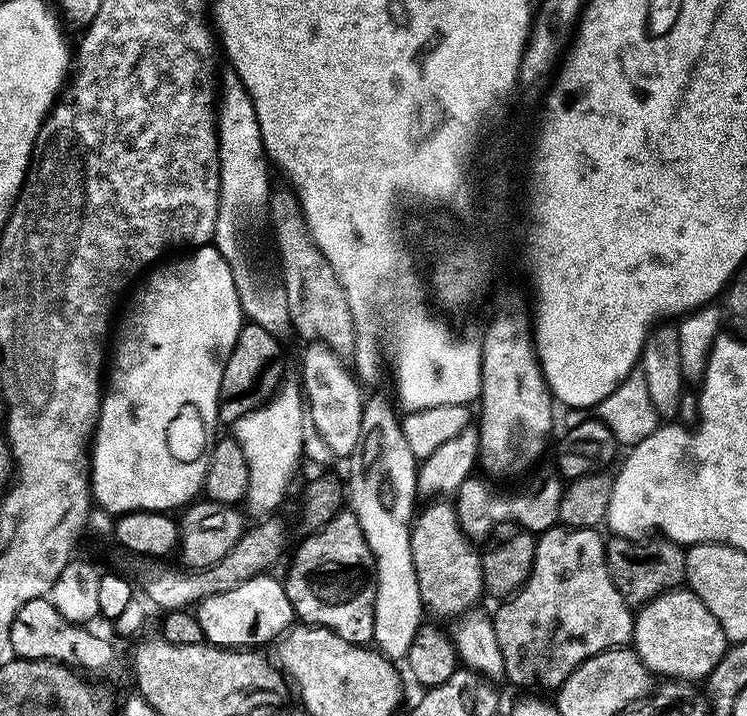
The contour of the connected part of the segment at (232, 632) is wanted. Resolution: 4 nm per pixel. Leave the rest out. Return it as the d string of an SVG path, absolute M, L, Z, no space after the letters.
M252 574L248 582L234 590L201 601L198 619L208 644L216 648L256 650L260 648L259 644L275 645L292 631L298 620L296 607L290 602L288 588L272 576Z

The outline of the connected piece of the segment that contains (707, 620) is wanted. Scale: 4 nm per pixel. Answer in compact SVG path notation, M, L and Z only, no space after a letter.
M669 590L660 593L655 600L639 609L635 622L634 651L640 655L640 660L648 668L649 673L657 677L664 676L660 678L671 678L681 682L705 681L722 662L730 647L727 635L714 614L691 590Z

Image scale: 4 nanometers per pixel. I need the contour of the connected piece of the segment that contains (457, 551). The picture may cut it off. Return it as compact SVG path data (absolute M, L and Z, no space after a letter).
M451 503L432 504L417 515L412 544L421 590L431 607L433 604L436 608L468 608L479 596L485 595L481 553L472 549L473 541L463 532Z

